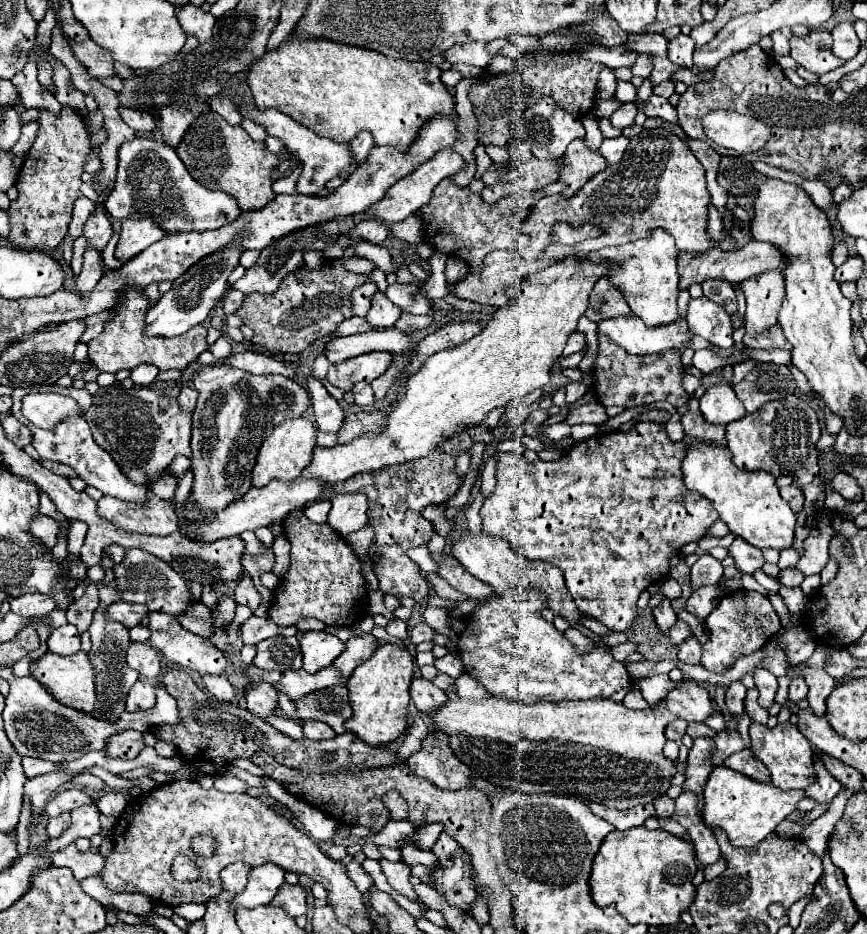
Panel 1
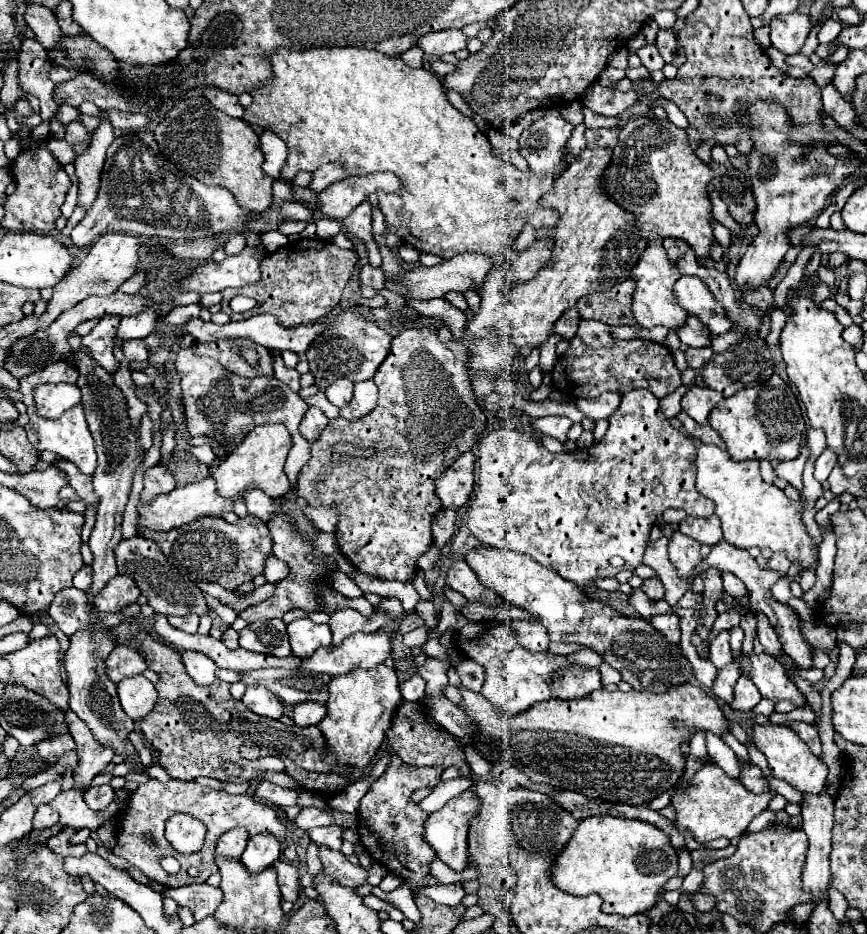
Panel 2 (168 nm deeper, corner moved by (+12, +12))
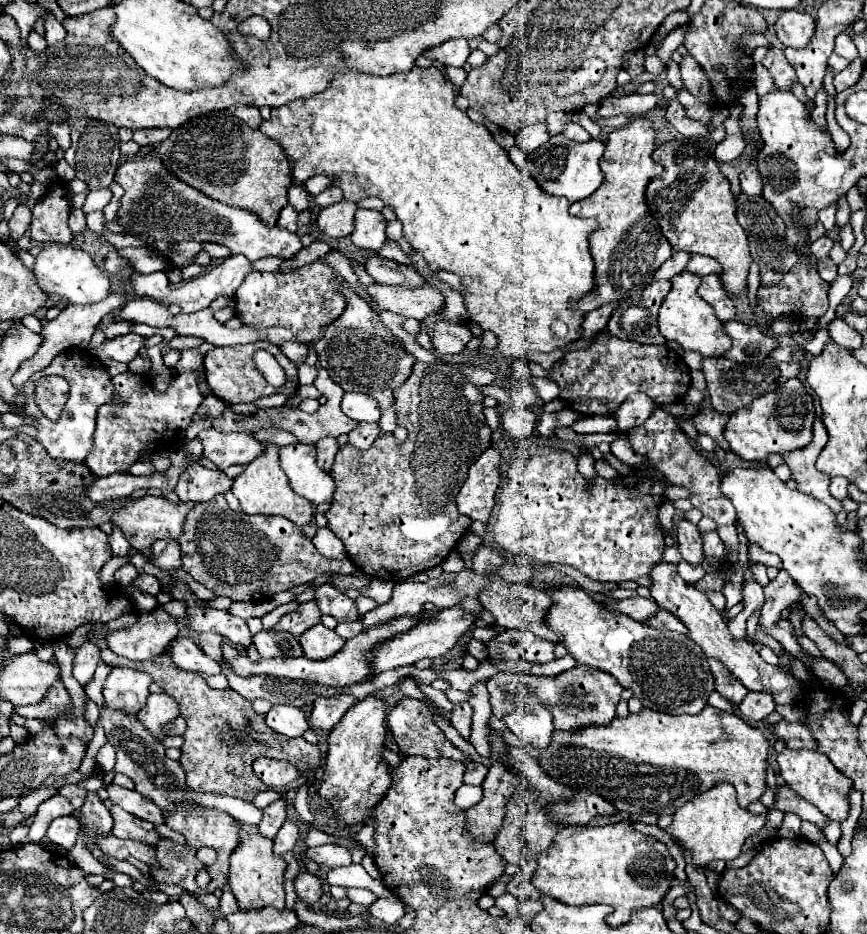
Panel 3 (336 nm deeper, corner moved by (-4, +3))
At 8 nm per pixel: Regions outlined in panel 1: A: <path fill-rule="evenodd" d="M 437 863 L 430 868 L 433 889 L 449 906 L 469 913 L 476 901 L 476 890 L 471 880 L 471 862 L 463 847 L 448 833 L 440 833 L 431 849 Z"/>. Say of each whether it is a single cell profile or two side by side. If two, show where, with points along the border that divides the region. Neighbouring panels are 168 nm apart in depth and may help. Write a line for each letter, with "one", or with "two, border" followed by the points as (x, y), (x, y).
A: one

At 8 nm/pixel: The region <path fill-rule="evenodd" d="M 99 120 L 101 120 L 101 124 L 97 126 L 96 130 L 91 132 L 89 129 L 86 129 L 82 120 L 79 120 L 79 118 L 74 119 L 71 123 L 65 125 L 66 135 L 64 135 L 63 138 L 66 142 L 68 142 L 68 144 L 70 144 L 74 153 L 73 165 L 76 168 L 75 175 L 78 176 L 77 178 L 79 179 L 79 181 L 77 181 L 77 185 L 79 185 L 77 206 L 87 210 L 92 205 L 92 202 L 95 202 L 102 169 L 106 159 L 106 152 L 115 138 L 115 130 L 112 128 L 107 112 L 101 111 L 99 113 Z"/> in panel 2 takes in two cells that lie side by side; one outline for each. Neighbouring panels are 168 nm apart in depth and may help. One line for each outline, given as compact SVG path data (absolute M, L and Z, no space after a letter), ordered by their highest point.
M101 111L99 113L99 120L101 120L101 124L97 126L96 130L93 130L92 137L89 142L89 148L85 150L83 154L79 155L79 157L74 158L73 162L73 165L76 168L75 175L78 176L77 178L79 179L79 181L77 181L77 185L79 185L77 206L87 210L92 205L92 202L95 202L102 169L106 159L106 152L115 138L115 130L112 128L111 121L107 116L107 112Z
M79 118L74 119L65 126L66 135L64 135L63 139L70 144L73 149L74 158L77 158L89 148L92 132L89 131L89 129L86 129L86 126L84 126L82 120L79 120Z

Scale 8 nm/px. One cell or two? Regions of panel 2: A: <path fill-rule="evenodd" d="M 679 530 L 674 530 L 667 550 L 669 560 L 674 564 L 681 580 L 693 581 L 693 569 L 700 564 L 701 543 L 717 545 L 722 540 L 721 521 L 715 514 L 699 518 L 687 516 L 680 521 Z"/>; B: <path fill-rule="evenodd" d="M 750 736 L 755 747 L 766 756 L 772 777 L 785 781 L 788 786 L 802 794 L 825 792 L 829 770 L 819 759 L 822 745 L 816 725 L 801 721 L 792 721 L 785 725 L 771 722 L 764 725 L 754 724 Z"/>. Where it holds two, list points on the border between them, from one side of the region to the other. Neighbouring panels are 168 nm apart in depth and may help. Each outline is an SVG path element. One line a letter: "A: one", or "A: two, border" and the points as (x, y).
A: two, border (678, 530), (691, 536), (700, 544)
B: two, border (784, 726), (788, 726), (818, 756)

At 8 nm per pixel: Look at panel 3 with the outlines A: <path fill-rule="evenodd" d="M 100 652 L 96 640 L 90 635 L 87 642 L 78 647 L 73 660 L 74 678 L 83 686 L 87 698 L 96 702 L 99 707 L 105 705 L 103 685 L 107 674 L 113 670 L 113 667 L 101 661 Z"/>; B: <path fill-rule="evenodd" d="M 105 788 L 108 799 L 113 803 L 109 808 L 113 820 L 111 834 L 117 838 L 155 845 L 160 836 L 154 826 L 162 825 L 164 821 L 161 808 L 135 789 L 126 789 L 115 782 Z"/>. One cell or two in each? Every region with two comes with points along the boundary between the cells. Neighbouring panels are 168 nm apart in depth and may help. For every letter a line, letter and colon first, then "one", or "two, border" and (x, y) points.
A: two, border (100, 660), (91, 680), (83, 687)
B: two, border (113, 803), (117, 803), (129, 813), (155, 824)

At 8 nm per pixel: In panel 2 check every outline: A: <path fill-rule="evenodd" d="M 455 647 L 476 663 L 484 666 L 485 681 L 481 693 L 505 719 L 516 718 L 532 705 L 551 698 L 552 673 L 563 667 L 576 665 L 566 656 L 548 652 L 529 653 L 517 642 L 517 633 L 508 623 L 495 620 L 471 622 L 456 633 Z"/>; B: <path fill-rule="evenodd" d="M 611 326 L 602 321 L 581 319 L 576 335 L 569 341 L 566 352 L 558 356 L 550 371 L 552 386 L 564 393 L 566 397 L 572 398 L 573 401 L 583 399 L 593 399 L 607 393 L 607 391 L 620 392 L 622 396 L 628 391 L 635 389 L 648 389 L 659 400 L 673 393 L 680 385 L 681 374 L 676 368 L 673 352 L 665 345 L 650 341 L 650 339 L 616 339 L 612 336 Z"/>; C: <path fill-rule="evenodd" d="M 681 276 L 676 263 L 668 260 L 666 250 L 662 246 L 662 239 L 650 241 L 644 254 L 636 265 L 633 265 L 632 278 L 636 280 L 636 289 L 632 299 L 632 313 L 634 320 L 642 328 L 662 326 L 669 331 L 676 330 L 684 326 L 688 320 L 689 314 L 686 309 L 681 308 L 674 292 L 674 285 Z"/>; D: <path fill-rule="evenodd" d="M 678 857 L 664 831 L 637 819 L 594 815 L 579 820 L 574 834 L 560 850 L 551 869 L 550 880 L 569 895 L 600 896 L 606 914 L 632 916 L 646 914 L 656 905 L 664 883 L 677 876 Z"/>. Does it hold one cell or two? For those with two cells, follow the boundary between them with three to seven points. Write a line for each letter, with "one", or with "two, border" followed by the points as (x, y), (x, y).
A: one
B: one
C: one
D: one

